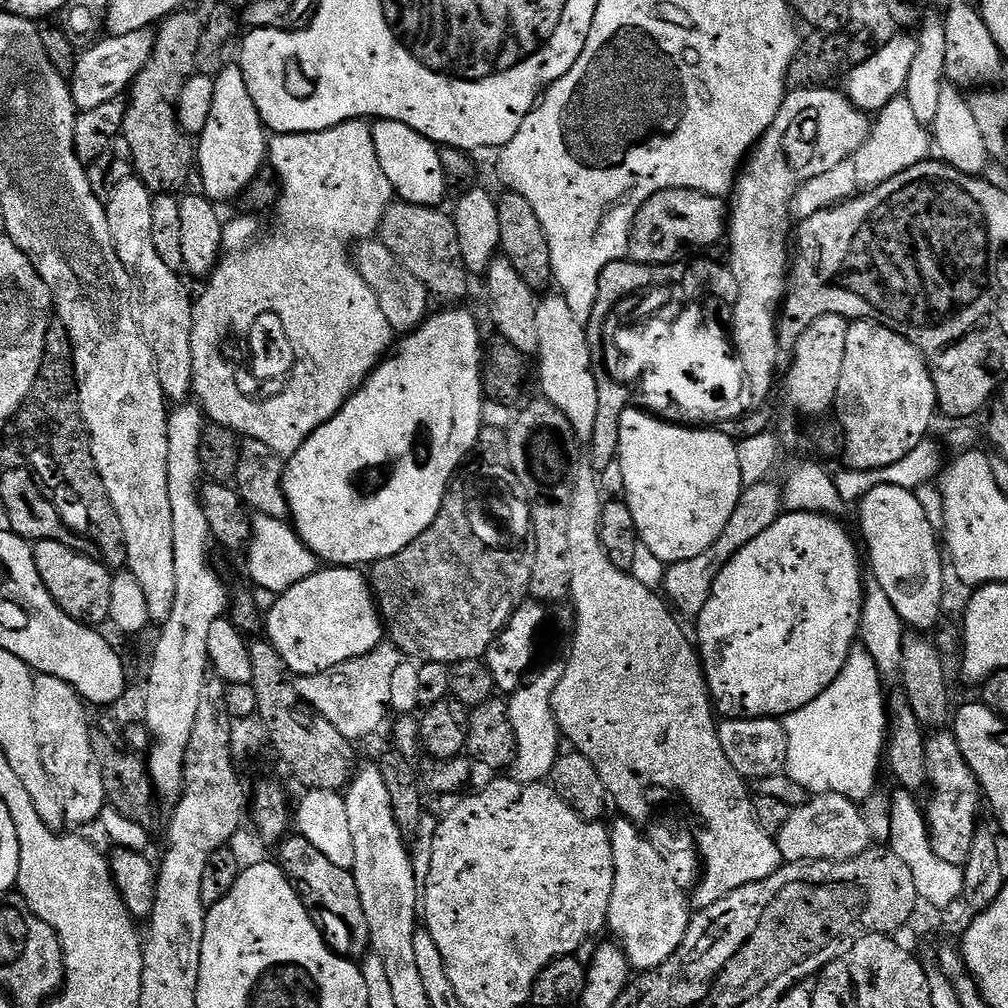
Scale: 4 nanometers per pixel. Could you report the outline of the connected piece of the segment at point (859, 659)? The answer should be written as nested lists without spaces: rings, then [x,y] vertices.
[[[863,646],[853,647],[852,652],[848,655],[846,666],[842,670],[842,674],[838,674],[838,678],[834,682],[830,682],[830,686],[822,694],[818,694],[818,698],[814,698],[814,702],[810,702],[802,710],[791,712],[789,716],[783,717],[782,723],[786,734],[788,735],[788,753],[786,754],[786,766],[784,772],[794,782],[798,782],[798,786],[802,786],[809,794],[819,794],[822,792],[837,792],[846,798],[857,802],[863,802],[877,791],[878,784],[876,779],[880,776],[880,764],[882,768],[882,761],[886,756],[886,737],[888,735],[888,709],[886,707],[886,691],[880,685],[882,675],[875,664],[874,658],[870,656]]]

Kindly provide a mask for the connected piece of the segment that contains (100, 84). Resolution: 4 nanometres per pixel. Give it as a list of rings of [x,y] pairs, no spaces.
[[[145,30],[134,34],[108,36],[101,44],[79,53],[76,69],[70,79],[72,100],[80,112],[94,110],[94,106],[102,106],[102,102],[110,102],[123,97],[129,91],[136,76],[144,69],[150,54],[156,45],[156,32]]]

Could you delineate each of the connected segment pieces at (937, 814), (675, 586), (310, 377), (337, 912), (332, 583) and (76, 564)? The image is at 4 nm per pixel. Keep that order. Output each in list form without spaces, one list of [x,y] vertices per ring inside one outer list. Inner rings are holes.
[[[940,730],[929,735],[925,754],[928,783],[931,791],[936,791],[932,801],[928,806],[926,804],[927,828],[934,854],[943,862],[950,862],[952,866],[963,866],[966,858],[970,858],[970,846],[974,846],[974,834],[978,830],[976,815],[980,812],[980,804],[982,805],[980,784],[966,758],[962,758],[962,750],[951,731]]]
[[[761,482],[745,487],[743,494],[740,495],[738,506],[734,506],[734,514],[730,516],[726,530],[722,530],[718,542],[714,542],[714,546],[710,546],[710,550],[698,554],[698,558],[686,558],[686,562],[667,565],[665,572],[668,573],[664,576],[662,592],[670,601],[671,607],[681,617],[699,617],[700,612],[710,602],[714,582],[722,574],[725,566],[744,546],[754,542],[754,538],[758,538],[758,534],[762,534],[765,530],[770,530],[770,526],[774,526],[774,522],[782,514],[782,488],[781,485],[779,488],[778,485],[772,483]]]
[[[348,120],[345,124],[339,124],[330,130],[321,132],[273,135],[268,141],[267,159],[270,161],[272,169],[280,176],[280,202],[274,209],[274,216],[277,216],[280,221],[277,222],[272,236],[266,237],[267,235],[265,235],[259,242],[253,242],[245,252],[233,253],[228,261],[225,259],[215,269],[214,275],[207,281],[207,283],[209,282],[208,297],[205,300],[197,299],[193,303],[190,342],[194,350],[194,377],[198,378],[201,385],[206,386],[210,382],[212,359],[216,357],[216,348],[220,348],[220,336],[224,336],[225,330],[231,328],[235,332],[243,330],[244,324],[248,324],[248,320],[252,320],[252,316],[256,316],[256,312],[275,310],[275,312],[280,312],[280,316],[284,316],[284,324],[288,324],[290,338],[296,340],[296,352],[300,352],[300,368],[296,368],[296,384],[292,384],[292,392],[288,392],[288,396],[280,396],[280,400],[272,400],[272,404],[248,404],[248,400],[240,400],[240,396],[232,396],[232,388],[224,388],[224,396],[228,396],[228,400],[224,400],[224,408],[220,408],[220,424],[241,438],[266,442],[266,446],[270,446],[270,450],[274,450],[279,456],[291,458],[307,442],[310,434],[314,434],[314,430],[318,430],[318,426],[322,426],[330,418],[334,418],[334,414],[338,414],[340,407],[355,392],[364,387],[368,376],[380,365],[381,360],[389,355],[390,349],[393,347],[394,333],[390,322],[386,322],[386,314],[382,314],[382,306],[378,304],[378,294],[374,294],[374,290],[366,284],[362,274],[356,269],[350,249],[363,241],[373,239],[379,233],[386,210],[394,202],[394,193],[390,186],[390,178],[386,178],[385,172],[382,171],[382,162],[378,162],[378,150],[374,150],[372,124],[368,120]]]
[[[292,834],[279,845],[278,863],[291,880],[304,905],[312,913],[313,923],[322,931],[323,941],[337,957],[353,962],[369,955],[372,939],[370,926],[366,922],[366,910],[362,910],[362,898],[358,898],[358,886],[351,871],[334,866],[322,850],[310,846],[305,836]],[[281,847],[281,848],[280,848]]]
[[[324,566],[317,570],[314,574],[310,574],[310,578],[306,578],[302,582],[298,582],[294,586],[290,586],[286,591],[279,593],[275,597],[276,600],[272,604],[272,609],[267,609],[266,612],[266,639],[269,644],[274,646],[274,650],[282,658],[285,669],[289,673],[296,676],[309,676],[310,674],[318,674],[330,670],[334,666],[338,666],[342,662],[346,662],[350,658],[358,658],[362,654],[366,654],[370,650],[374,650],[382,642],[382,617],[380,609],[376,602],[376,597],[373,593],[372,586],[367,575],[364,576],[359,567],[356,566]]]
[[[53,540],[35,541],[32,553],[34,566],[38,566],[38,574],[42,574],[42,582],[46,590],[50,590],[50,598],[58,602],[62,611],[89,626],[100,626],[108,620],[113,573],[99,559],[78,554],[78,550]]]

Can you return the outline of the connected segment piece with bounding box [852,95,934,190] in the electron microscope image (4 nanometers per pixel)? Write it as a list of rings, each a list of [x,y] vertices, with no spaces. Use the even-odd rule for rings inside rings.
[[[899,95],[875,117],[872,133],[856,152],[852,164],[858,173],[860,188],[867,190],[882,186],[882,182],[890,182],[890,178],[902,174],[902,170],[910,170],[910,166],[918,166],[929,159],[933,152],[934,141],[929,129],[918,118],[918,114],[914,114],[910,102],[903,95]]]

